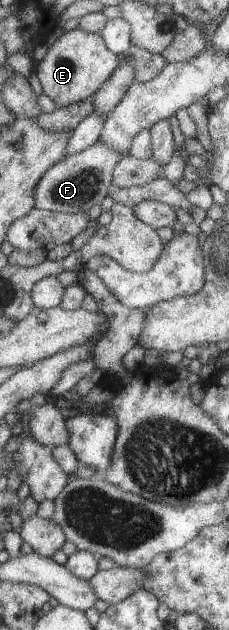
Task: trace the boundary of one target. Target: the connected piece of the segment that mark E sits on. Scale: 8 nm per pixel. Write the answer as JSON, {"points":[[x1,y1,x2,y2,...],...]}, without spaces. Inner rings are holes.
{"points":[[77,27,50,41,45,55,34,63,34,71,42,87,42,93,49,97,57,108,93,96,117,67,117,55,107,49,99,33,87,33]]}

